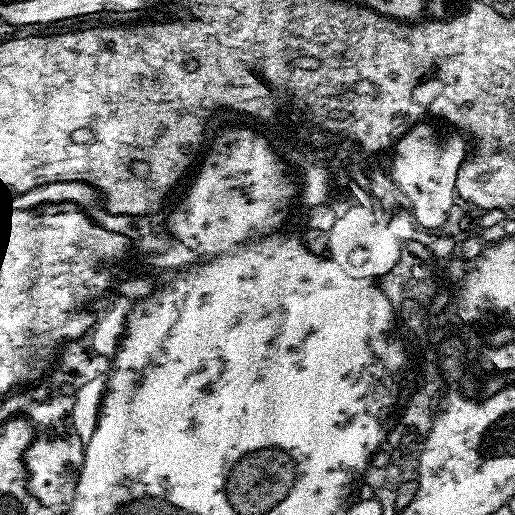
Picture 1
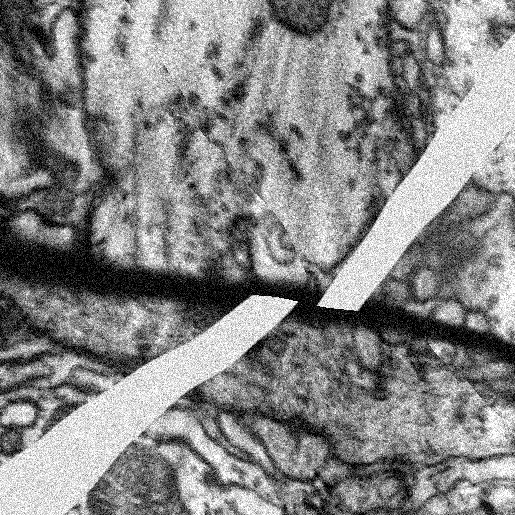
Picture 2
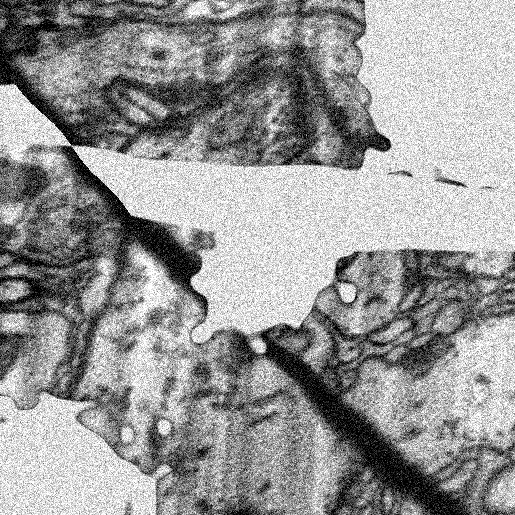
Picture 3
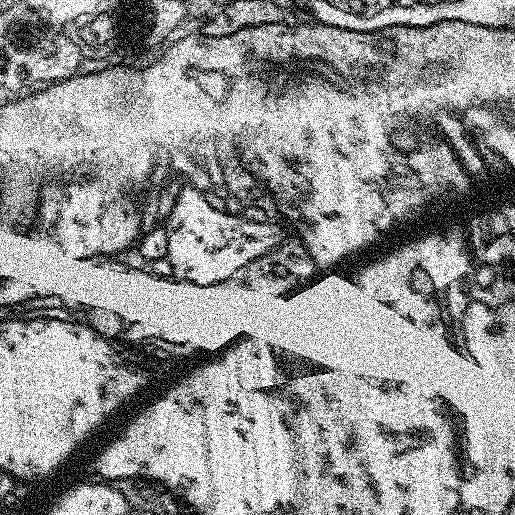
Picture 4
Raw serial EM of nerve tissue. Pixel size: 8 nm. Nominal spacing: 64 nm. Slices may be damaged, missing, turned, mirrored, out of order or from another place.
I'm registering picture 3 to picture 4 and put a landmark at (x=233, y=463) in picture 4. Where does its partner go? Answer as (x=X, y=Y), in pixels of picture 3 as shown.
(x=292, y=442)

